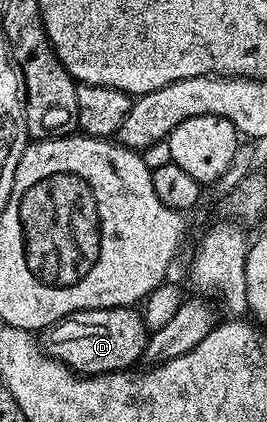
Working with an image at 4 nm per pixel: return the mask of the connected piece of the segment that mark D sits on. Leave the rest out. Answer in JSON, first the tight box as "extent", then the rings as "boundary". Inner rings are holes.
{"extent":[41,307,149,375],"boundary":[[[124,307],[121,309],[86,309],[80,313],[72,313],[70,317],[65,317],[56,325],[52,325],[46,336],[42,338],[41,344],[48,357],[56,357],[62,365],[68,365],[80,375],[94,375],[130,370],[134,366],[131,364],[142,358],[148,340],[149,330],[143,321],[142,312],[135,307]]]}

